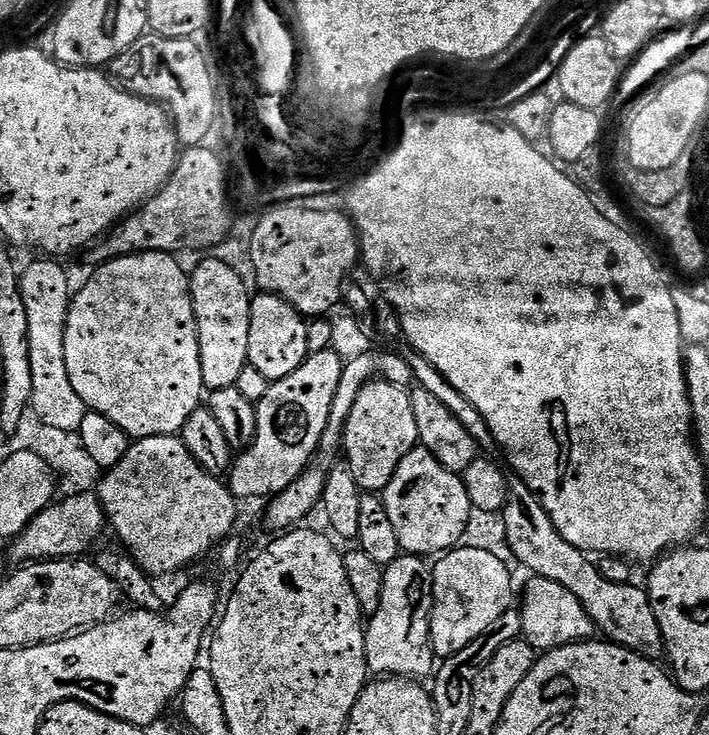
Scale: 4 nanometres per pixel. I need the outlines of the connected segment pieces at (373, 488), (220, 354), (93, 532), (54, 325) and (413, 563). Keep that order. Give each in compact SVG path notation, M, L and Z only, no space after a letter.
M372 380L358 394L358 402L354 402L354 410L350 410L350 418L344 427L342 452L350 466L350 474L354 474L356 488L364 494L383 493L390 478L394 478L394 470L398 470L398 462L402 462L402 458L406 458L406 454L410 454L410 450L419 444L418 422L414 422L409 393L401 385L391 384L389 380Z
M204 260L190 272L192 305L200 343L202 378L208 390L235 388L238 374L247 366L250 346L252 296L244 280L224 260Z
M95 491L65 495L43 508L33 520L11 541L12 556L16 562L39 562L61 558L80 558L100 535L106 532L104 507Z
M36 259L20 272L20 293L22 302L26 302L26 322L30 338L30 374L34 374L30 408L48 426L76 434L82 426L86 409L82 398L78 398L74 385L70 383L70 373L66 370L66 322L74 288L68 285L68 272L60 265L63 263L59 259Z
M402 554L386 565L382 582L382 602L378 610L367 617L364 630L364 657L369 669L384 678L431 677L438 664L438 657L430 643L430 618L432 617L432 569L433 565L423 556Z

